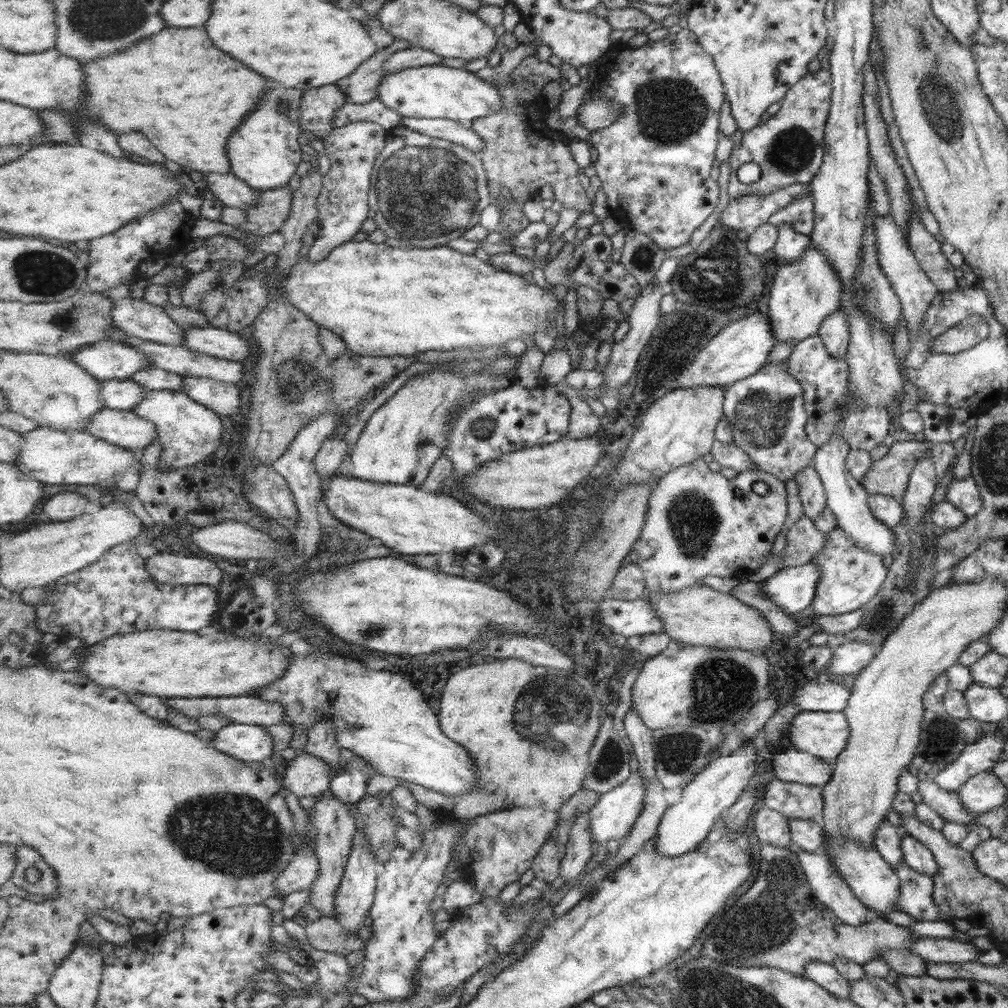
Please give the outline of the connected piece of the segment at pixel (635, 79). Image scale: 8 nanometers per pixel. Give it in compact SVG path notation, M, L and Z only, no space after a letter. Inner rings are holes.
M686 28L681 29L677 34L667 34L665 38L657 42L648 41L641 48L619 51L617 56L613 56L604 65L605 74L601 74L599 78L596 77L593 80L592 87L598 89L607 100L623 104L625 107L621 109L621 115L617 117L615 123L591 133L588 143L594 158L590 171L597 174L602 182L601 187L607 195L610 215L621 226L624 226L627 230L633 229L649 235L651 239L655 239L655 243L665 250L679 248L679 246L690 242L694 232L703 224L703 220L713 212L713 208L717 204L717 184L715 184L715 177L709 176L709 172L715 172L711 166L713 166L713 160L715 160L713 150L715 150L717 134L719 134L719 106L723 102L724 85L719 82L718 72L713 68L713 58L703 49L703 46L699 43L699 38L689 28Z

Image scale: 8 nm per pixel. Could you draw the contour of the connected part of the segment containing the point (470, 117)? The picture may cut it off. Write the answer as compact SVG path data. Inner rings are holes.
M444 65L408 69L387 79L383 78L379 86L379 99L404 117L438 118L470 123L501 112L505 108L505 97L501 95L497 85L463 68L449 68Z

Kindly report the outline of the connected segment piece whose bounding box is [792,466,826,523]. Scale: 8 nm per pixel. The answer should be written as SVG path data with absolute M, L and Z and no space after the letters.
M805 466L795 473L792 480L796 482L799 489L803 515L813 523L826 507L824 491L817 473L811 466Z

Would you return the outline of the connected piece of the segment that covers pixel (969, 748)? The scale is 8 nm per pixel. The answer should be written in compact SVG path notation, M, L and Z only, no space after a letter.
M999 734L977 738L973 744L965 746L951 764L932 778L933 783L947 792L957 790L970 776L993 768L1002 753L1004 740Z

